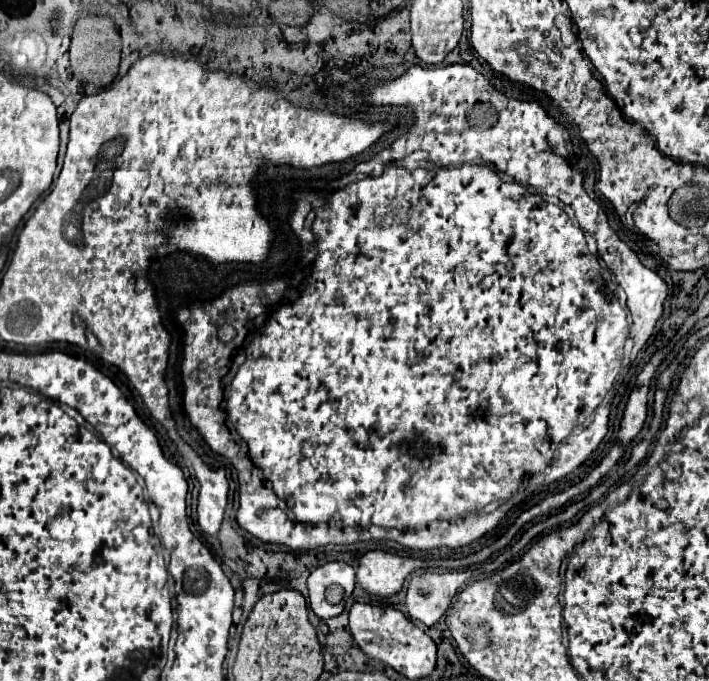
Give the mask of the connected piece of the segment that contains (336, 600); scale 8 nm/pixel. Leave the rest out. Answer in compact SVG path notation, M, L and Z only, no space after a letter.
M348 563L320 565L308 577L308 591L310 607L320 619L338 617L354 591L354 567Z

